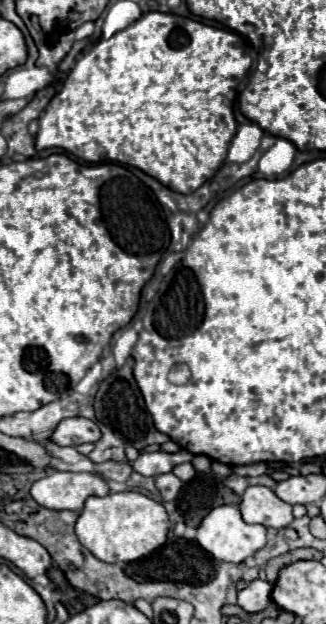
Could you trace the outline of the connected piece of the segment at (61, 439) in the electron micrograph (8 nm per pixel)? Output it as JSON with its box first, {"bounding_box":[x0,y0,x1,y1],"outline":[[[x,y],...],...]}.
{"bounding_box":[48,417,100,447],"outline":[[[68,417],[56,425],[54,433],[48,439],[60,447],[66,447],[66,445],[76,447],[82,443],[96,443],[100,439],[100,429],[90,419]]]}

